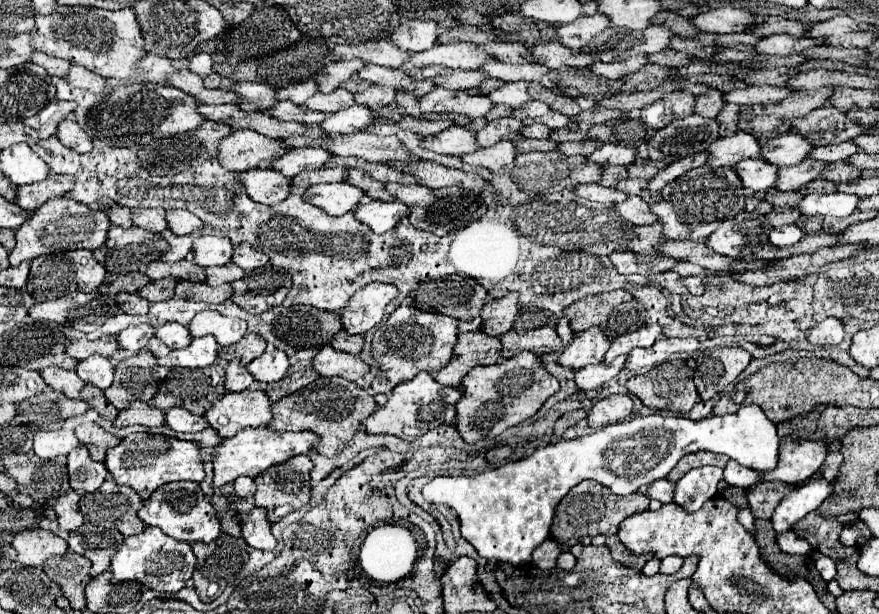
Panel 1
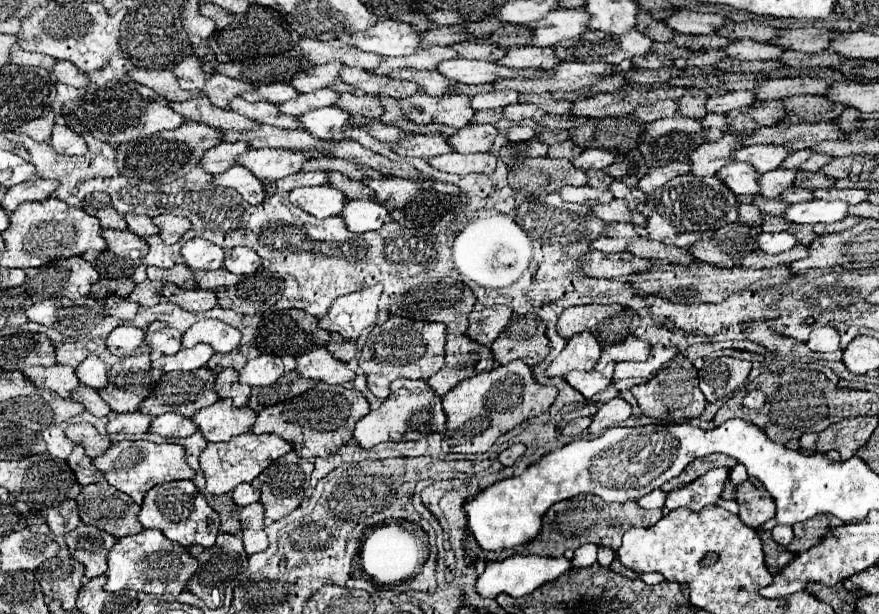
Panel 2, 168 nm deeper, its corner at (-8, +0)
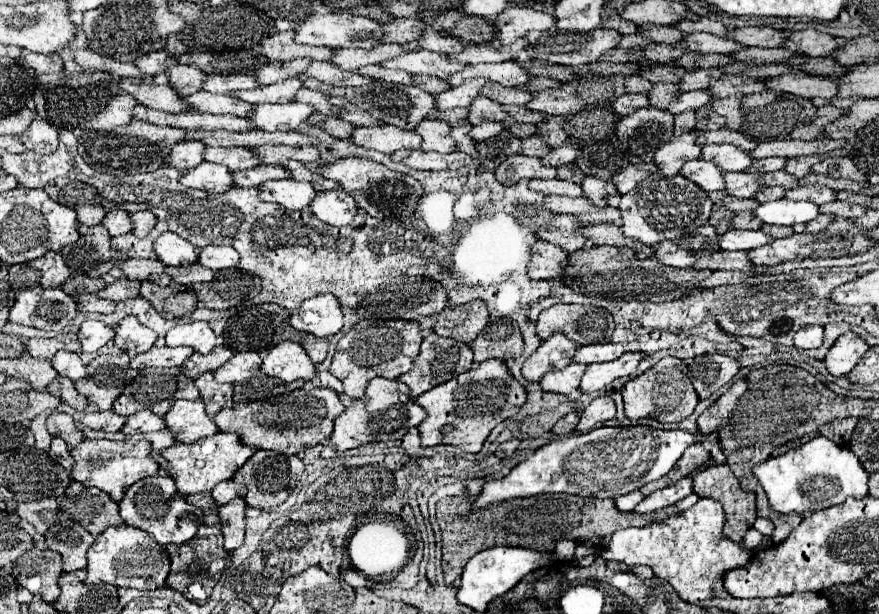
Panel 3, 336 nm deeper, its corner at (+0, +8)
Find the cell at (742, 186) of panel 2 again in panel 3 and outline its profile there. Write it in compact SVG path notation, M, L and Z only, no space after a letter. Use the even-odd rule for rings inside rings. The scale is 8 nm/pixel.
M703 158L691 160L683 166L683 176L687 176L689 180L695 180L695 184L699 184L705 192L713 192L713 190L723 190L725 188L725 172L713 164L707 162Z

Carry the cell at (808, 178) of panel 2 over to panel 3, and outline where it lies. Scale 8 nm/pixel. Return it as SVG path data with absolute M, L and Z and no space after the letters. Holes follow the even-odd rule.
M777 170L777 172L769 172L763 174L763 186L783 186L783 188L797 188L799 186L799 178L795 178L789 172Z

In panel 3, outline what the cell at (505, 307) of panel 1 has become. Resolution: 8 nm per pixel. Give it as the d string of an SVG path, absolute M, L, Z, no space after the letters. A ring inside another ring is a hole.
M473 300L459 306L447 306L435 324L435 332L439 336L447 336L453 340L463 340L471 344L475 336L487 326L489 310L483 300Z

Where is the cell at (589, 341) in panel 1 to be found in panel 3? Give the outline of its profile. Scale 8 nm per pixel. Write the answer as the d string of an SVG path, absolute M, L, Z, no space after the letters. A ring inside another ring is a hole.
M561 332L547 338L525 362L523 362L523 376L527 380L541 380L543 374L549 370L565 368L573 362L577 344L563 336Z

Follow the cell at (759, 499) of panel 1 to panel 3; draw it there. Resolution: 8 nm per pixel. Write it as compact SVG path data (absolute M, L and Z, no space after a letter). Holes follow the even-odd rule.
M709 466L693 474L695 488L699 496L719 500L727 514L725 532L731 540L743 540L747 530L753 526L755 512L755 492L741 490L735 474L729 466Z

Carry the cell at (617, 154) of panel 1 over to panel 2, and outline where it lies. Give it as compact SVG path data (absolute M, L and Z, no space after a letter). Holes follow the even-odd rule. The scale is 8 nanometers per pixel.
M587 148L573 160L575 168L583 168L583 170L601 170L605 166L611 166L613 162L615 162L615 154L603 148Z

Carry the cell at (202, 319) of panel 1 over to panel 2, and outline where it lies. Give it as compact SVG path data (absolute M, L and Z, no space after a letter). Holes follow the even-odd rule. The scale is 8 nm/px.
M199 320L195 322L181 338L183 348L193 348L195 344L209 344L215 352L227 354L237 348L241 340L241 332L221 320Z

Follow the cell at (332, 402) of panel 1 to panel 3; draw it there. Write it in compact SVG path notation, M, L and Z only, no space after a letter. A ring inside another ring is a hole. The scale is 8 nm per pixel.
M303 386L299 390L267 398L267 400L257 400L257 402L245 402L237 404L235 408L223 408L215 416L215 424L219 426L221 432L237 432L241 440L249 446L273 450L279 454L297 454L309 446L317 444L327 444L335 418L345 410L339 394L331 388L323 386Z

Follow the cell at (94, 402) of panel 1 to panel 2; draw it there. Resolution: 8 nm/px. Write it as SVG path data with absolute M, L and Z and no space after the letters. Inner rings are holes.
M81 384L79 388L75 388L75 392L71 392L71 398L75 402L81 402L97 418L107 416L111 412L111 408L101 400L101 396L99 396L99 392L95 388L87 388L87 386Z

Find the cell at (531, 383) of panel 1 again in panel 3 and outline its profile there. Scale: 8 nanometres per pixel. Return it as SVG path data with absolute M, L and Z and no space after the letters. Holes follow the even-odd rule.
M485 360L469 372L443 382L415 398L427 410L427 418L419 424L421 444L453 444L463 452L479 452L489 432L503 420L515 416L527 400L527 390L521 386L503 360Z

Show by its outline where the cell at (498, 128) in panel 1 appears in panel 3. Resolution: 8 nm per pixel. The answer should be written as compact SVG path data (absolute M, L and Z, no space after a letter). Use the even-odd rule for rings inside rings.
M423 120L415 128L415 132L423 138L421 150L435 150L435 152L455 152L455 140L451 136L453 126L443 120Z

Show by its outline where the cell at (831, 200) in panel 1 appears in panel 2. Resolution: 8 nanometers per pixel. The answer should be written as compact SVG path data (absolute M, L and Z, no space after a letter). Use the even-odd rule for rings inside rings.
M811 200L803 204L791 204L783 218L793 224L817 224L817 222L839 222L847 216L849 204L845 202L827 202Z

